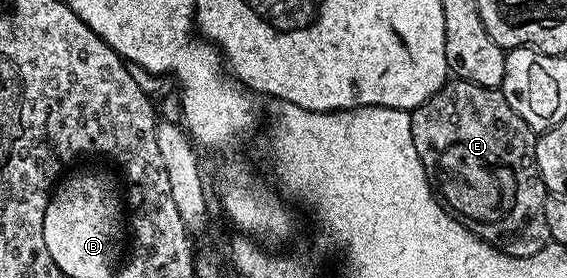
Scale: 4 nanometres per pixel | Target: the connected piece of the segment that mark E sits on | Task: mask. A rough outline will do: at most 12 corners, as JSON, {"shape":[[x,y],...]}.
{"shape":[[452,78],[411,112],[451,214],[501,253],[549,242],[537,135]]}

